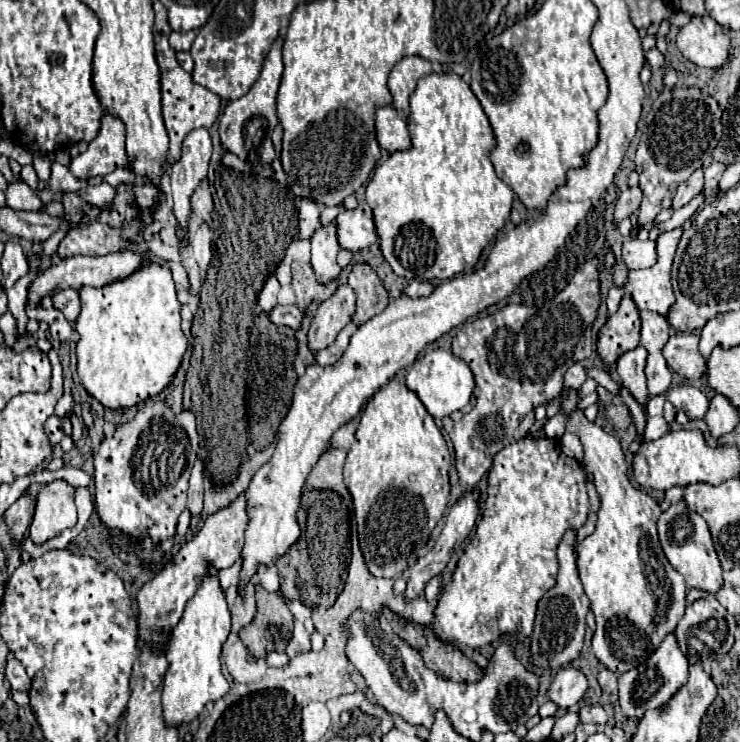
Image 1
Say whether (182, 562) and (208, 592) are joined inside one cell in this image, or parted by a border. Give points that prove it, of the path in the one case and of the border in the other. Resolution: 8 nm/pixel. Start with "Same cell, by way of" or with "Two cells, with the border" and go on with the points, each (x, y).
Two cells, with the border (169, 639), (172, 630), (183, 616), (187, 601), (190, 601), (191, 597), (195, 596), (199, 587), (203, 584), (203, 579), (211, 571), (218, 572)

